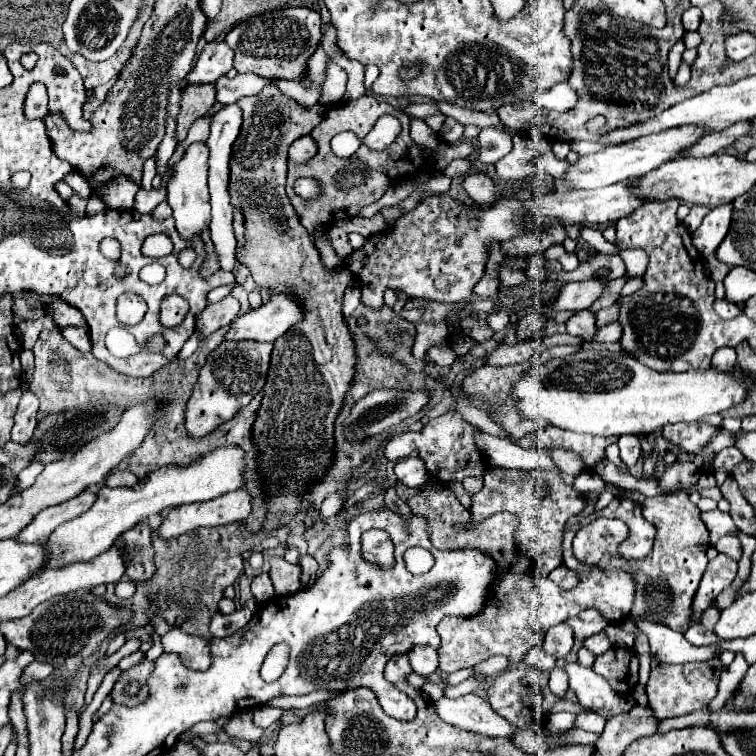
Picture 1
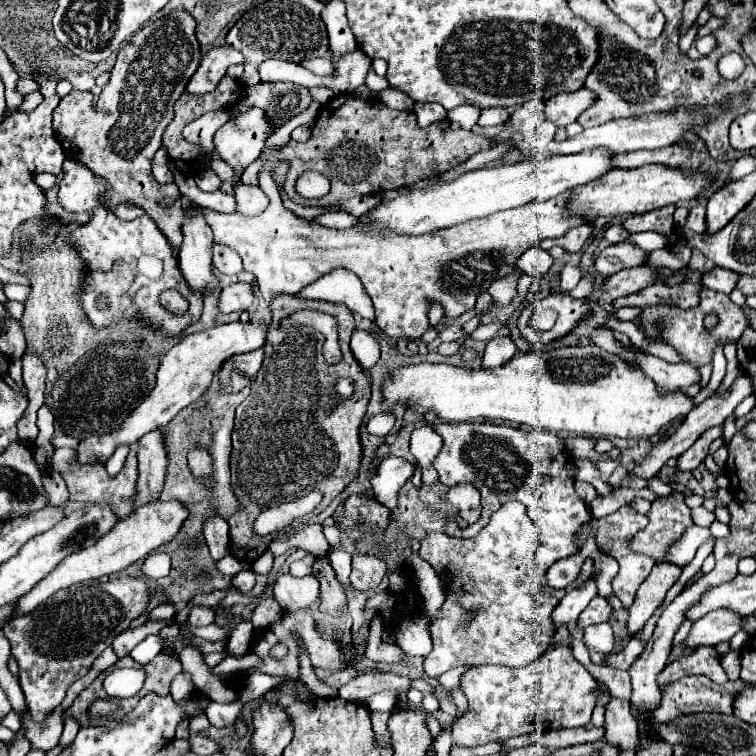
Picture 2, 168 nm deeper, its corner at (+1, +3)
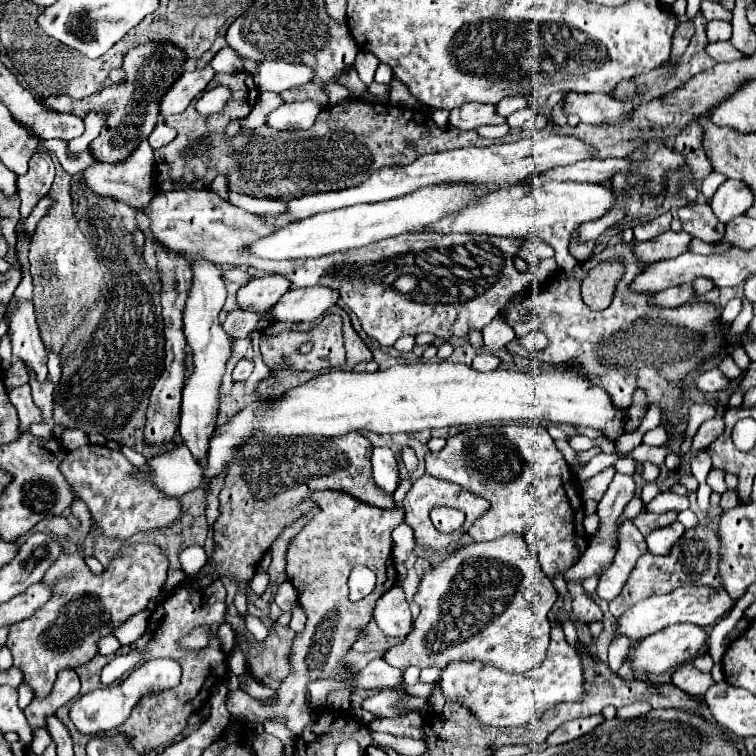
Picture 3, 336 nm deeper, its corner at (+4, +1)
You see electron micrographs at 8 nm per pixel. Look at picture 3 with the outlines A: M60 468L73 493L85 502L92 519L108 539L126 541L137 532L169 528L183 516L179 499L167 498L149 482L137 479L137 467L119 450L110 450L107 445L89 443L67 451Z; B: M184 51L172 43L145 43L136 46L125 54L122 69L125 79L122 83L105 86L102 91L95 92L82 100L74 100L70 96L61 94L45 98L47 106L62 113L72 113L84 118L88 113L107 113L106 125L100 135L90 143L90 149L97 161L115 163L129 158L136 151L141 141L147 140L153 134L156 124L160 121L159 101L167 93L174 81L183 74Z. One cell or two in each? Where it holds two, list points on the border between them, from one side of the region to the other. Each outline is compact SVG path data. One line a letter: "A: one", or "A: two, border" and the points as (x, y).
A: one
B: one

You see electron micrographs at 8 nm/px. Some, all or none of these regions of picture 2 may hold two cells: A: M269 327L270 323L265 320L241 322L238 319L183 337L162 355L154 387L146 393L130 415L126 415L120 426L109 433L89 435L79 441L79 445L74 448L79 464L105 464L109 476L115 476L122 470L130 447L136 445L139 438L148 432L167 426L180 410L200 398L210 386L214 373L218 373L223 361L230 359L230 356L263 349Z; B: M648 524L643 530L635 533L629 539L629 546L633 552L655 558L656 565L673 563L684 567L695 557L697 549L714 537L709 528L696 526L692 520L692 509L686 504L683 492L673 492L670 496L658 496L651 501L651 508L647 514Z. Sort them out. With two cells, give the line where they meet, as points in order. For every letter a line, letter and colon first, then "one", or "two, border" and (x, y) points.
A: two, border (129, 447), (121, 445), (105, 463)
B: two, border (695, 526), (689, 527), (670, 547), (665, 556), (668, 561)

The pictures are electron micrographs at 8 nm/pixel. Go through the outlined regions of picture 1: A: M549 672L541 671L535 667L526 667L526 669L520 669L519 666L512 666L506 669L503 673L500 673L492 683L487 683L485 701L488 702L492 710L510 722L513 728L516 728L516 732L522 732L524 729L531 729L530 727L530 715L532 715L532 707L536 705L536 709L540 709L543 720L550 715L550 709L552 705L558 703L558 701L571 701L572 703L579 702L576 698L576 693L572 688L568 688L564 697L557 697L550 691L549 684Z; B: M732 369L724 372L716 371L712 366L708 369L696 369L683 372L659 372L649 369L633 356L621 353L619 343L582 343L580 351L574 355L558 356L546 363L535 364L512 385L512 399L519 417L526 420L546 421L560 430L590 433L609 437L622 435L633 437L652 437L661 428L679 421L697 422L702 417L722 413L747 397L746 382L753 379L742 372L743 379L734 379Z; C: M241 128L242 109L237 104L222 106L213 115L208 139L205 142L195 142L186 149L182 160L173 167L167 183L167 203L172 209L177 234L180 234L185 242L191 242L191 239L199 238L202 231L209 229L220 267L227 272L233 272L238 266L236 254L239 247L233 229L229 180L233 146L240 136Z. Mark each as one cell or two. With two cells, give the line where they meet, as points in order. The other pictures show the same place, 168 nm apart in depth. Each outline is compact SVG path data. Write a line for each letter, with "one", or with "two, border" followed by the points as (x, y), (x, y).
A: one
B: one
C: two, border (205, 142), (208, 150), (206, 181), (208, 202), (210, 204), (209, 228)

